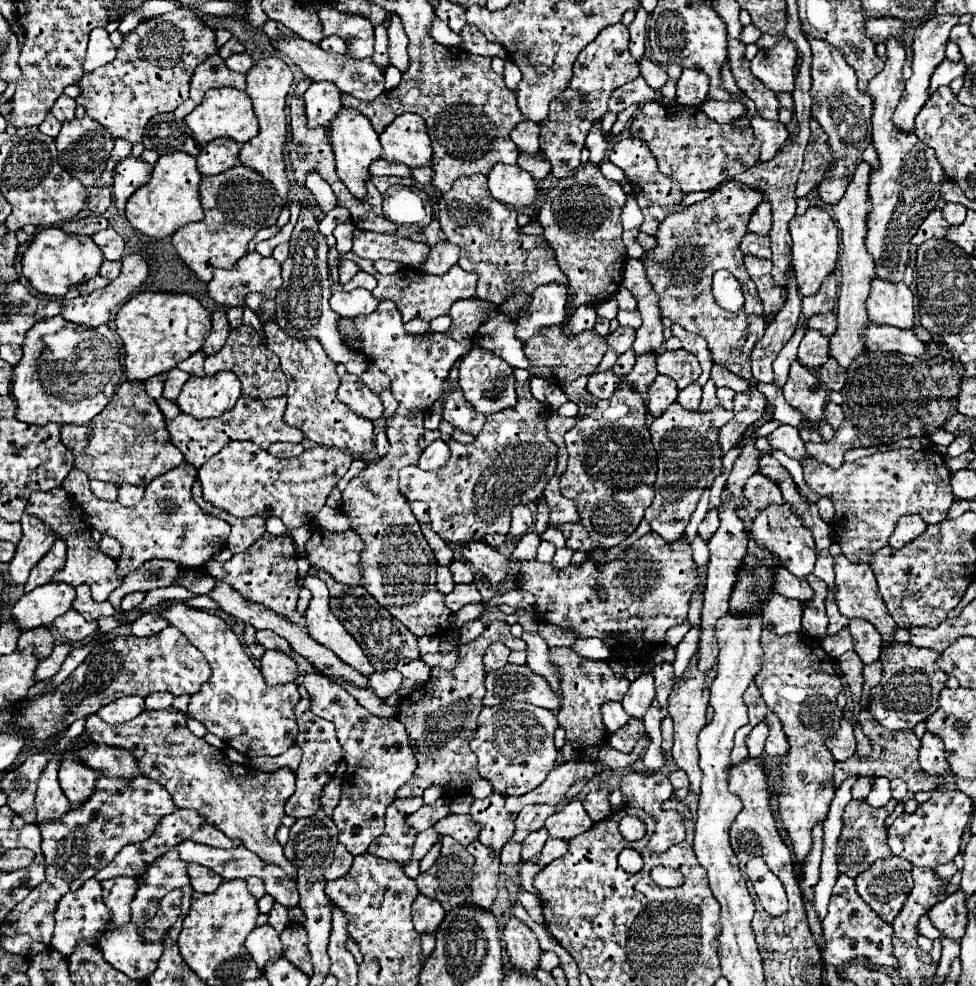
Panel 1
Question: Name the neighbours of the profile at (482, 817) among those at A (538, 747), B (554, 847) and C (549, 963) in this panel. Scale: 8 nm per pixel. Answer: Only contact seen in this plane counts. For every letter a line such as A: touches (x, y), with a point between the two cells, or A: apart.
A: touches (499, 793)
B: apart
C: apart

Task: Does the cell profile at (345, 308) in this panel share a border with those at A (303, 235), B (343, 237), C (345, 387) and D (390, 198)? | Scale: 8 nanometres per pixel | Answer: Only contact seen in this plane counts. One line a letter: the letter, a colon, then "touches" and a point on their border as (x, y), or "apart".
A: touches (330, 305)
B: apart
C: apart
D: apart

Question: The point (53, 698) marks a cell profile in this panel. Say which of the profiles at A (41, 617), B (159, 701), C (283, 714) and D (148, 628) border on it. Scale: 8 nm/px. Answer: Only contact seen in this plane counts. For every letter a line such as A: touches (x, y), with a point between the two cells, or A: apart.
A: apart
B: touches (160, 691)
C: touches (197, 650)
D: touches (151, 635)

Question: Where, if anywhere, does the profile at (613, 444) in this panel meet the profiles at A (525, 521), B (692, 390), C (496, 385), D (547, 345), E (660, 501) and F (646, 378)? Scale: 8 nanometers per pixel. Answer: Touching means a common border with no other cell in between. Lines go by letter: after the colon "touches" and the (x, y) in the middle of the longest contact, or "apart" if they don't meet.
A: apart
B: apart
C: apart
D: touches (573, 380)
E: touches (656, 471)
F: touches (636, 393)

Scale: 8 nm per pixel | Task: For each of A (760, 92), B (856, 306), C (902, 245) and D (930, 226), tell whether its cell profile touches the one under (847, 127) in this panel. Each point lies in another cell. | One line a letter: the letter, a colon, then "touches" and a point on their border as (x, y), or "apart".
A: apart
B: touches (847, 183)
C: touches (871, 115)
D: apart

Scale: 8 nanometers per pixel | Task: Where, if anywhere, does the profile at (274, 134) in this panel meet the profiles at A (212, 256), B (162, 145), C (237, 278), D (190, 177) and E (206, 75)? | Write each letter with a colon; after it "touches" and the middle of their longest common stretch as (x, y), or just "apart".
A: touches (265, 180)
B: apart
C: apart
D: apart
E: touches (245, 83)

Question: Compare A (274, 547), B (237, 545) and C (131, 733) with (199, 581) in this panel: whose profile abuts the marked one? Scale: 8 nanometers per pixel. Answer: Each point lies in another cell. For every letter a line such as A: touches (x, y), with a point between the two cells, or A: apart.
A: touches (209, 573)
B: apart
C: apart

